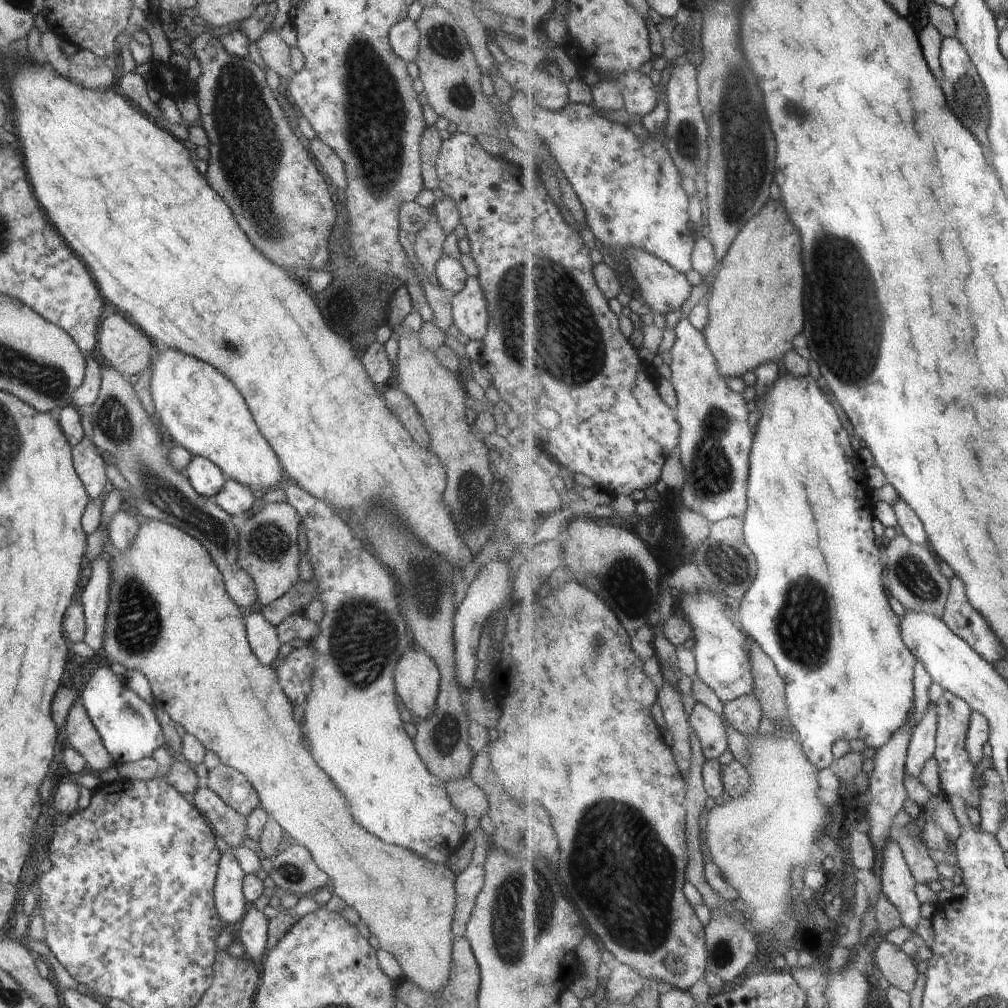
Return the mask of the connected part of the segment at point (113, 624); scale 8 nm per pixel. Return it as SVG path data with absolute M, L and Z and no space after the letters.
M141 519L138 534L133 540L131 547L125 553L113 551L112 556L112 584L110 587L108 612L106 613L102 653L112 663L119 662L126 669L142 672L150 683L155 700L162 704L169 717L176 724L184 726L184 730L188 734L195 736L206 750L215 752L221 758L222 763L235 768L246 777L246 780L258 793L259 806L264 808L269 816L272 816L278 822L286 834L292 836L294 842L304 845L304 848L310 851L318 868L321 868L329 876L332 886L334 886L333 894L340 896L347 906L352 907L359 914L359 917L366 922L370 932L379 940L382 950L392 954L398 961L398 964L402 967L403 976L413 980L427 993L435 993L439 988L442 988L442 985L445 985L449 979L452 964L454 934L451 929L451 922L453 921L456 906L456 874L445 863L433 863L431 860L413 853L410 849L388 844L380 840L377 836L370 834L361 824L358 824L357 820L354 820L344 795L336 788L330 777L316 764L310 750L306 750L304 734L300 730L300 724L294 722L292 713L294 704L290 704L290 700L282 694L280 686L276 684L278 682L276 680L277 672L274 672L270 665L262 664L254 656L245 632L245 611L230 598L229 594L226 594L222 573L214 564L210 553L200 544L200 541L197 541L194 537L191 537L174 525L169 525L156 519Z

